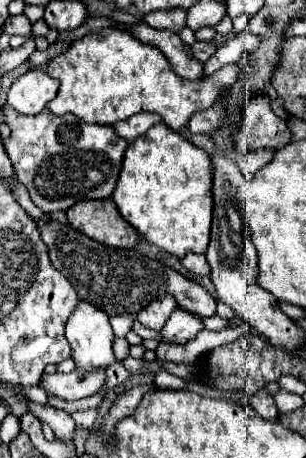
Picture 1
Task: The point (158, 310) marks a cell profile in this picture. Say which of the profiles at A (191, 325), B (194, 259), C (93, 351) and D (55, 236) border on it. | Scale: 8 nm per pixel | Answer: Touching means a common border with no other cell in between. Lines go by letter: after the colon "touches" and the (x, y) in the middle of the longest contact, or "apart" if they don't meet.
A: touches (168, 318)
B: apart
C: apart
D: touches (160, 297)

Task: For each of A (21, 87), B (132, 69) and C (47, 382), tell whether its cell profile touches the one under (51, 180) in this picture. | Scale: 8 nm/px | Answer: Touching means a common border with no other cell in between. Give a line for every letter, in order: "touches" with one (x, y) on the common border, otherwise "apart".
A: touches (21, 112)
B: touches (77, 117)
C: apart

